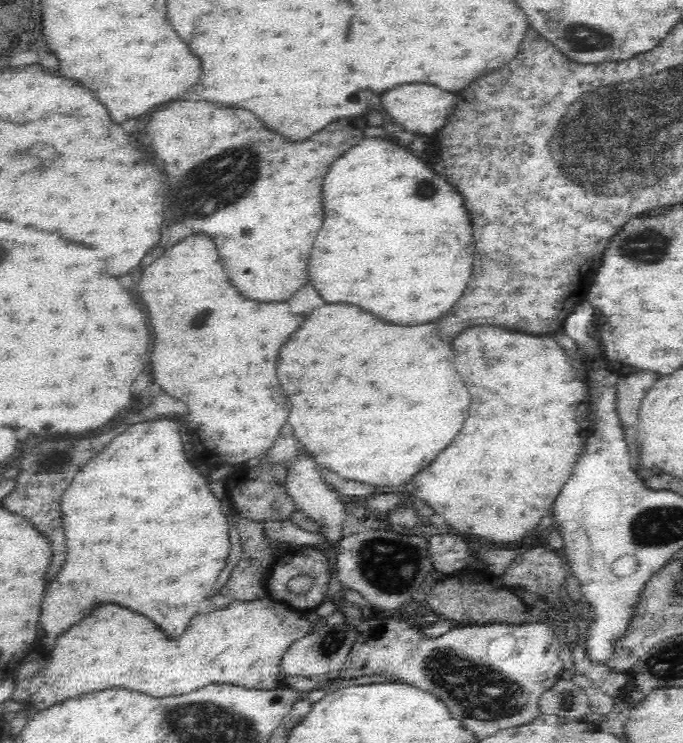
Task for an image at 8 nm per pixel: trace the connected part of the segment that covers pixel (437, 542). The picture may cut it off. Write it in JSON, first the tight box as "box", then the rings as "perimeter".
{"box":[427,533,472,575],"perimeter":[[[448,533],[432,535],[427,540],[427,551],[432,571],[448,575],[466,569],[465,564],[469,561],[472,547],[458,534]]]}

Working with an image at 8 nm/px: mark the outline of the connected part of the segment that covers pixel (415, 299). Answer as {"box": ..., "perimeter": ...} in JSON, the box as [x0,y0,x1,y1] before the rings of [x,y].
{"box":[310,138,474,326],"perimeter":[[[366,138],[332,162],[322,182],[324,224],[310,254],[310,280],[324,302],[354,304],[390,324],[414,326],[442,316],[462,296],[472,266],[474,238],[462,196],[432,168],[382,138]]]}

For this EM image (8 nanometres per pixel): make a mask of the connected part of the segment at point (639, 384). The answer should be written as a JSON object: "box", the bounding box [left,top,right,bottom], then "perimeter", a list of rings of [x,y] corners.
{"box":[615,372,658,428],"perimeter":[[[636,372],[626,378],[617,377],[615,413],[622,428],[630,428],[638,422],[638,406],[656,380],[658,374],[654,372]]]}

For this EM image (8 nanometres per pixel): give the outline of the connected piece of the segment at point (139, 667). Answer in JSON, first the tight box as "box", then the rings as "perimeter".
{"box":[28,598,314,711],"perimeter":[[[261,598],[253,602],[234,602],[224,612],[218,610],[212,614],[200,614],[190,622],[188,630],[176,638],[176,642],[168,642],[148,618],[120,606],[104,606],[76,624],[74,630],[68,630],[55,640],[50,662],[41,672],[42,688],[34,694],[34,698],[30,696],[28,699],[36,711],[42,711],[64,698],[106,690],[112,686],[142,692],[152,698],[188,694],[209,684],[236,684],[250,690],[272,690],[283,685],[282,658],[290,646],[310,634],[314,624],[312,616],[299,609]]]}

